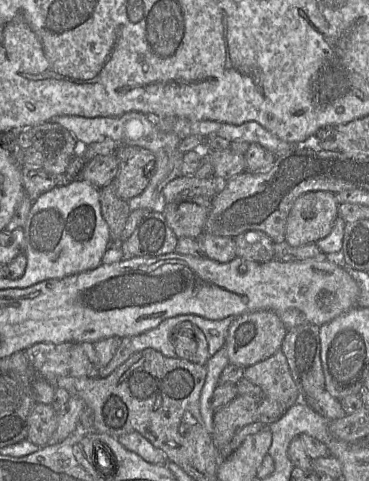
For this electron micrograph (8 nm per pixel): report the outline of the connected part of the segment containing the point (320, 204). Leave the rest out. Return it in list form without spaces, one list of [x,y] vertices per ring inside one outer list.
[[[310,191],[293,203],[286,220],[285,242],[299,247],[325,238],[338,217],[338,202],[329,191]]]

